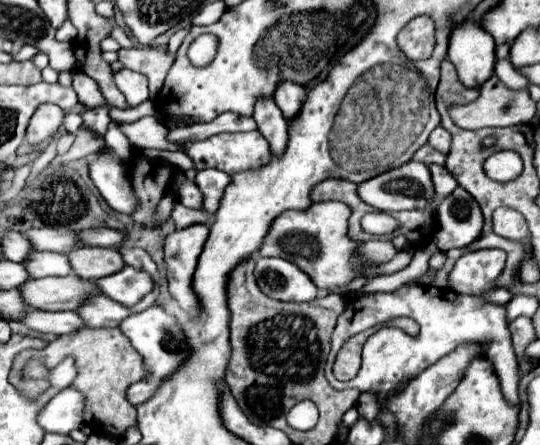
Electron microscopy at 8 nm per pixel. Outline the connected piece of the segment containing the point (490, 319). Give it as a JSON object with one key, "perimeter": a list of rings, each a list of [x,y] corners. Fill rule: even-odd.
{"perimeter":[[[401,286],[393,292],[377,292],[377,294],[363,294],[347,300],[347,308],[339,316],[335,330],[331,337],[331,354],[325,366],[325,376],[329,384],[337,390],[343,388],[357,388],[361,392],[381,392],[389,394],[399,384],[419,376],[425,368],[435,364],[435,360],[441,360],[443,356],[451,354],[461,344],[475,344],[475,342],[489,342],[489,360],[495,366],[495,373],[501,384],[501,392],[505,400],[511,406],[521,406],[519,400],[519,380],[521,372],[517,368],[517,356],[511,342],[511,332],[507,328],[505,320],[505,306],[495,304],[483,304],[483,300],[475,300],[475,296],[463,296],[449,288],[427,288],[427,286]],[[401,310],[401,312],[399,312]],[[397,316],[409,316],[413,318],[421,330],[417,336],[407,336],[399,328],[381,328],[375,334],[371,334],[363,348],[363,362],[359,368],[359,374],[349,382],[335,380],[331,366],[335,360],[337,350],[341,349],[348,338],[363,332],[375,324],[383,324]],[[379,368],[387,368],[387,372],[379,372]]]}

